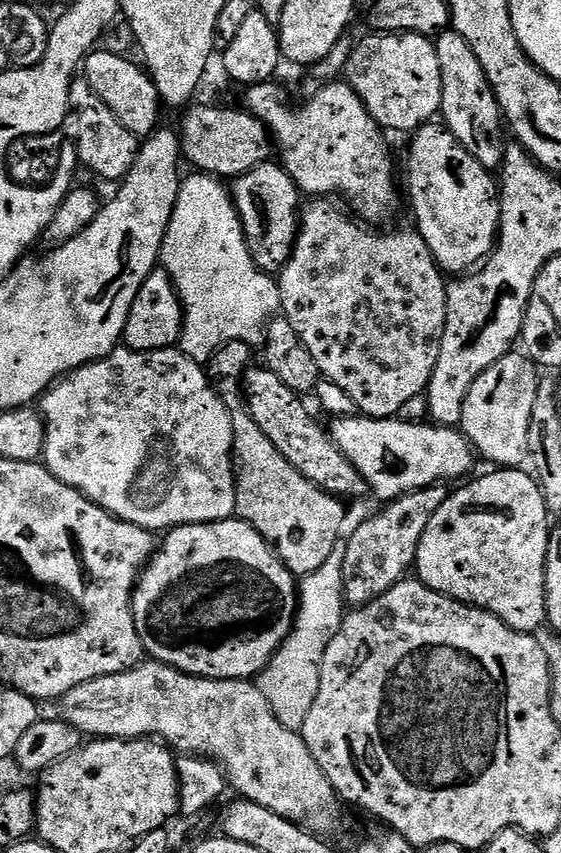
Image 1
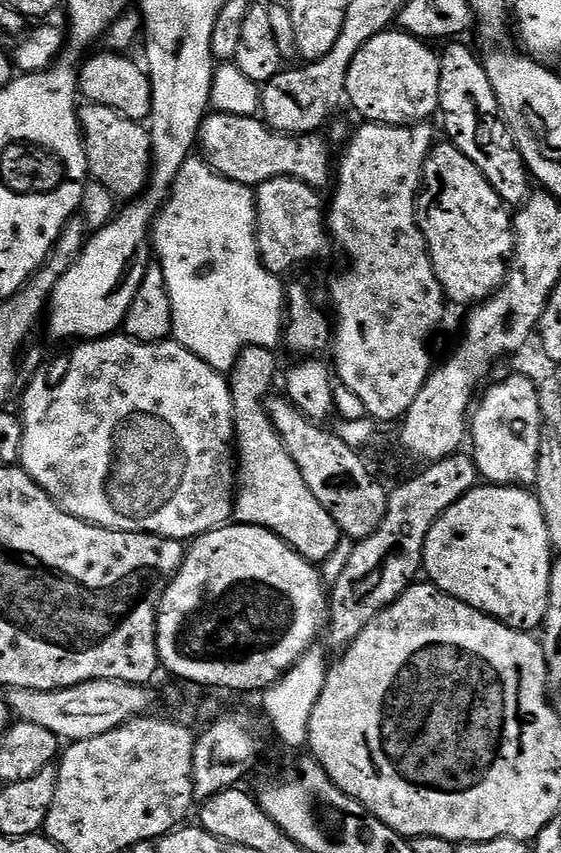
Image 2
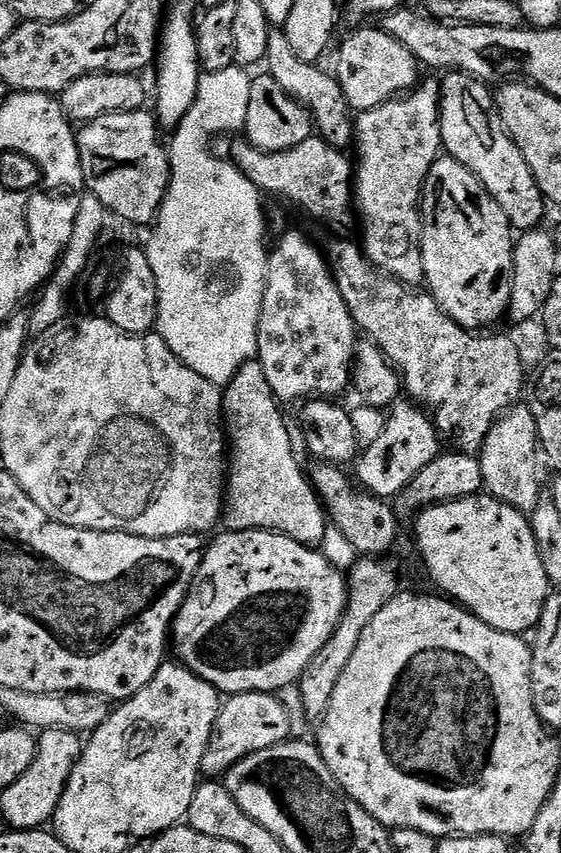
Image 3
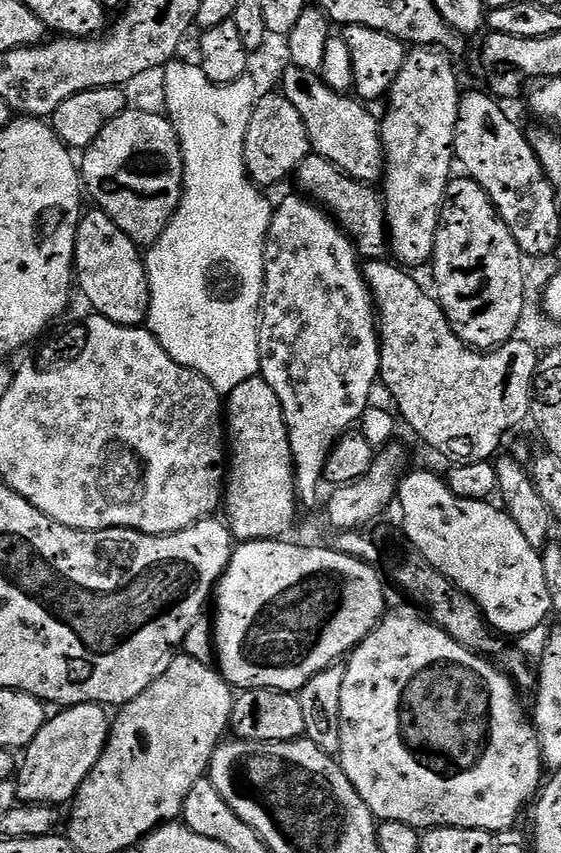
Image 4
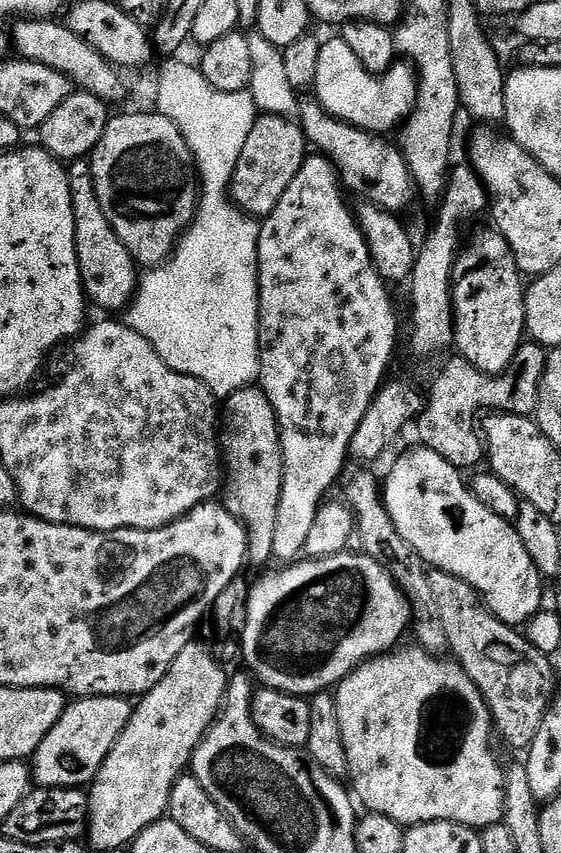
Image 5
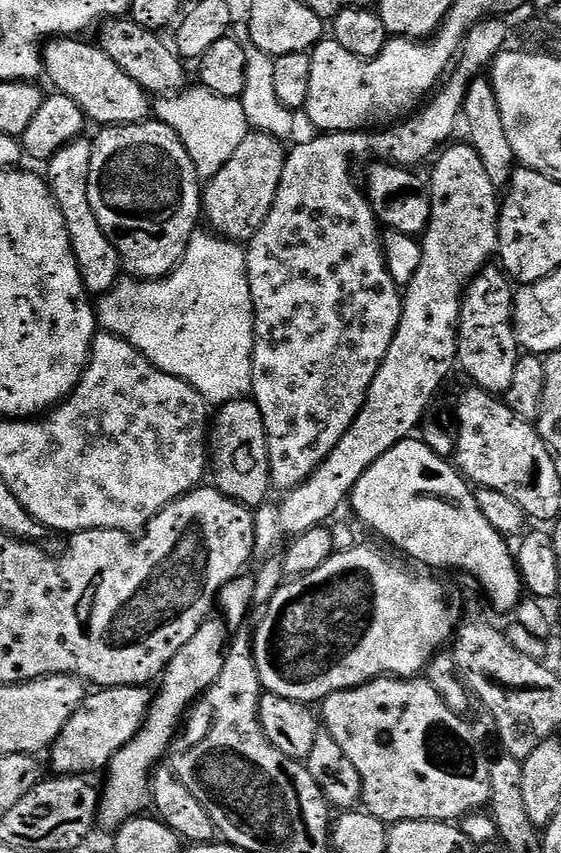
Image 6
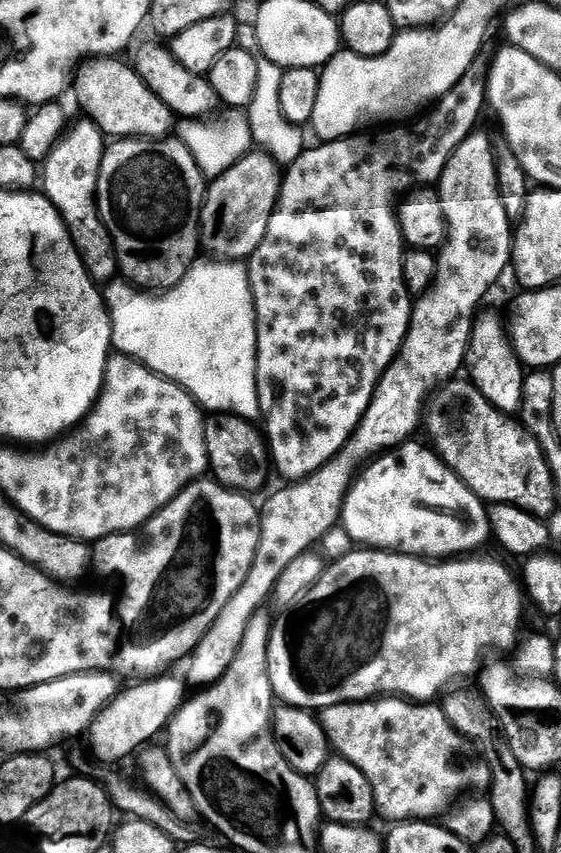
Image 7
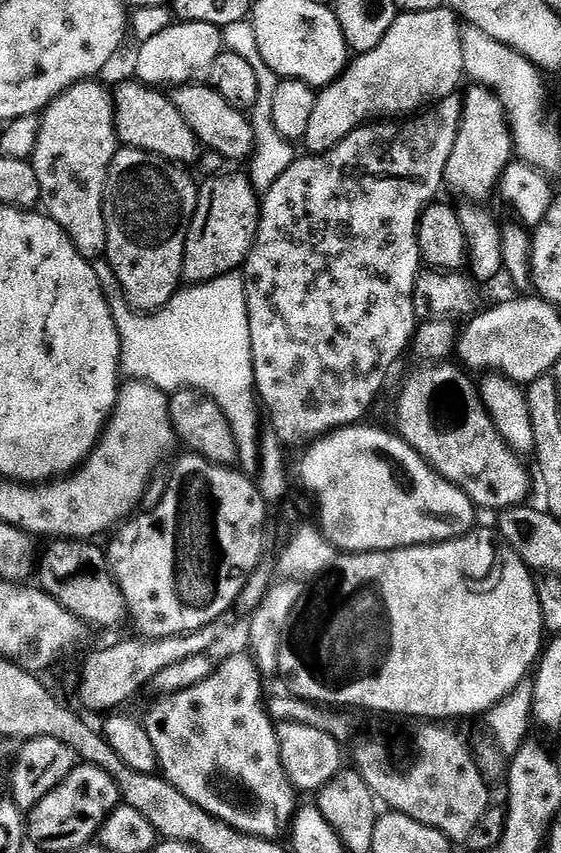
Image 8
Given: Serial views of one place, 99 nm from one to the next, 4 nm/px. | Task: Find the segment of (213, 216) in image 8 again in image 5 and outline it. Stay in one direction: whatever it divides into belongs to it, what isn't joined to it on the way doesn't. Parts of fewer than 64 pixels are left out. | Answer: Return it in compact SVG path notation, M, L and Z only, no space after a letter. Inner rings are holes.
M257 115L254 126L246 138L246 146L236 163L236 175L232 178L230 196L235 207L253 218L266 218L269 216L274 210L278 198L282 198L286 186L290 186L290 182L294 182L294 174L298 174L298 170L303 166L306 159L304 148L306 149L304 129L300 127L295 119L287 116Z

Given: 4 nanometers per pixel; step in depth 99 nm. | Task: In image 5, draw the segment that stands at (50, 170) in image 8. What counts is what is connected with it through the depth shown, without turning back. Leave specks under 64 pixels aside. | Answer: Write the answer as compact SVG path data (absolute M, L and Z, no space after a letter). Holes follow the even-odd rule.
M87 159L75 161L67 169L67 174L76 219L76 253L80 267L80 281L84 284L84 295L100 308L127 309L136 295L138 265L132 259L128 247L120 241L118 234L110 226L98 202L96 187L92 181L91 163Z

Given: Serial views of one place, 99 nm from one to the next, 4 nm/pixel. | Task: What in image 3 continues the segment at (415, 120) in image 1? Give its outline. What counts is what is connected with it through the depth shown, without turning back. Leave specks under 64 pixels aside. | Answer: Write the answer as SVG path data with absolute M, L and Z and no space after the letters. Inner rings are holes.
M360 26L356 33L340 48L340 61L334 67L334 75L339 80L346 94L349 107L357 113L368 112L372 108L382 106L388 100L397 99L411 92L421 79L421 65L390 34L379 27Z

